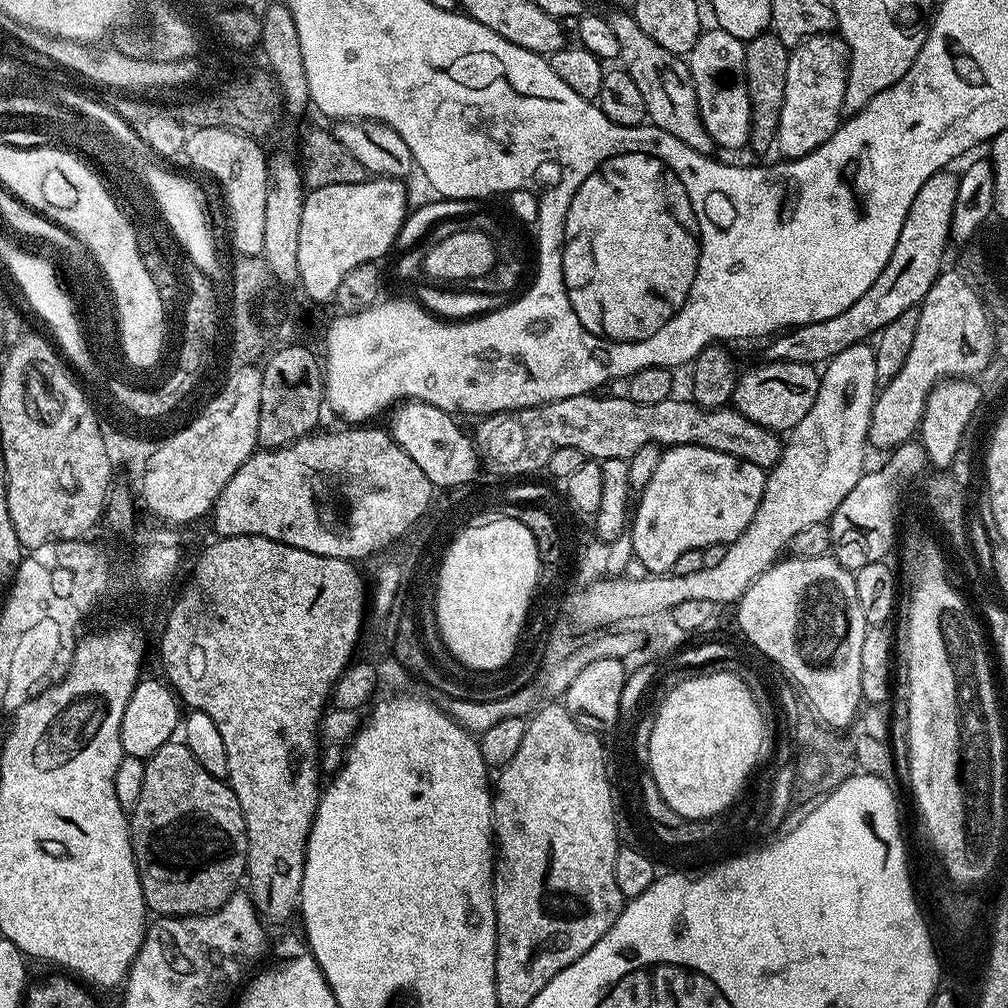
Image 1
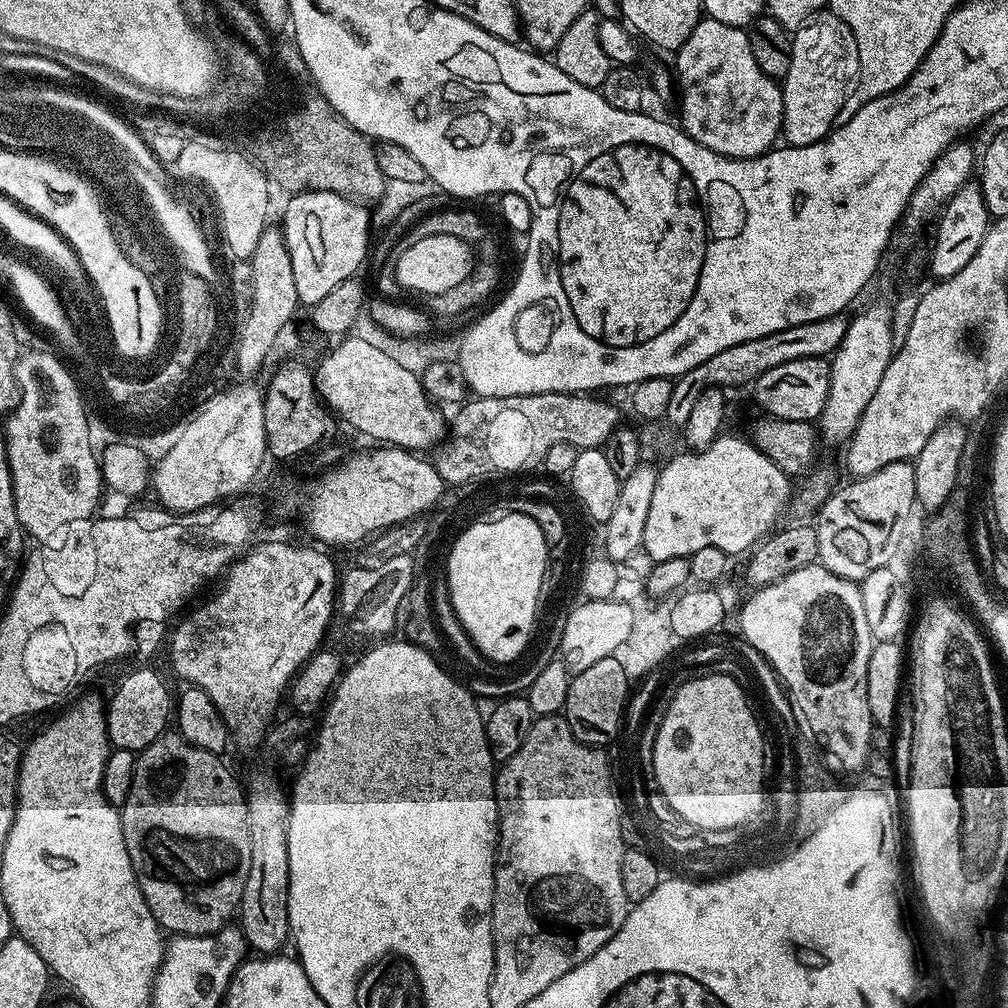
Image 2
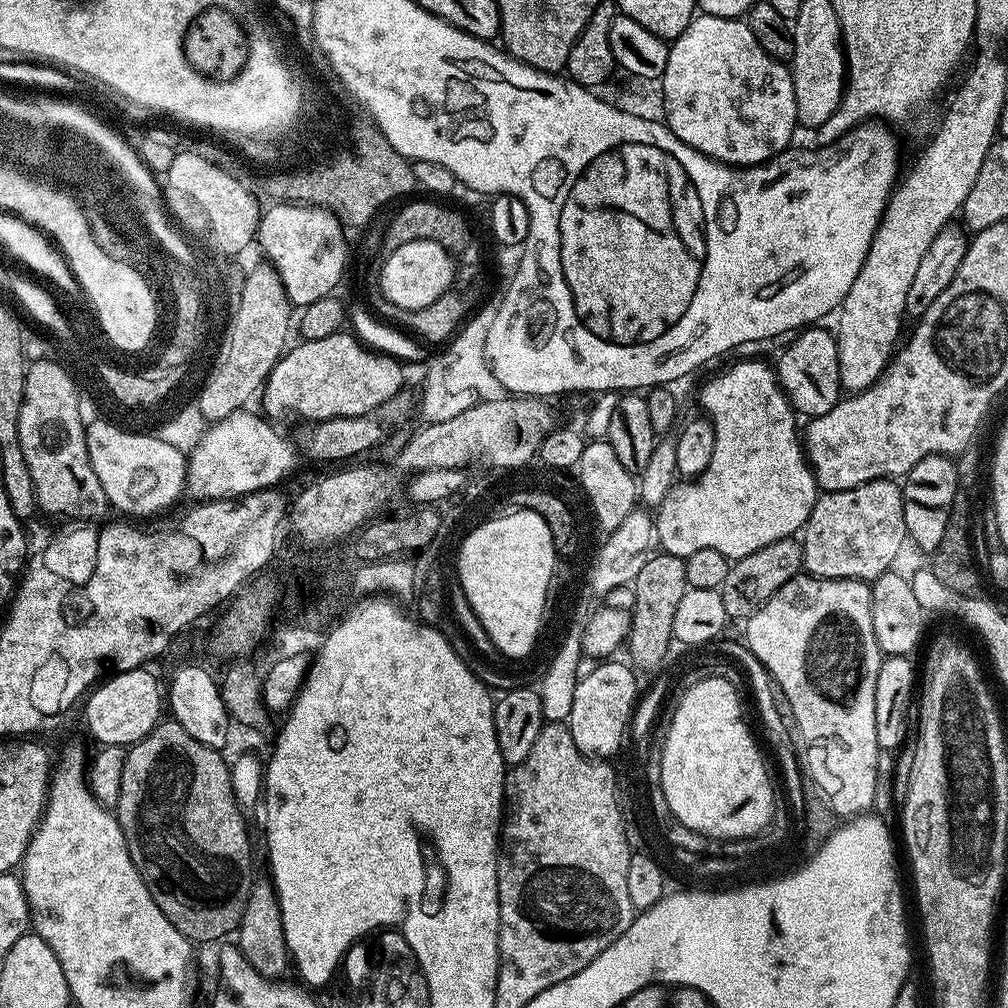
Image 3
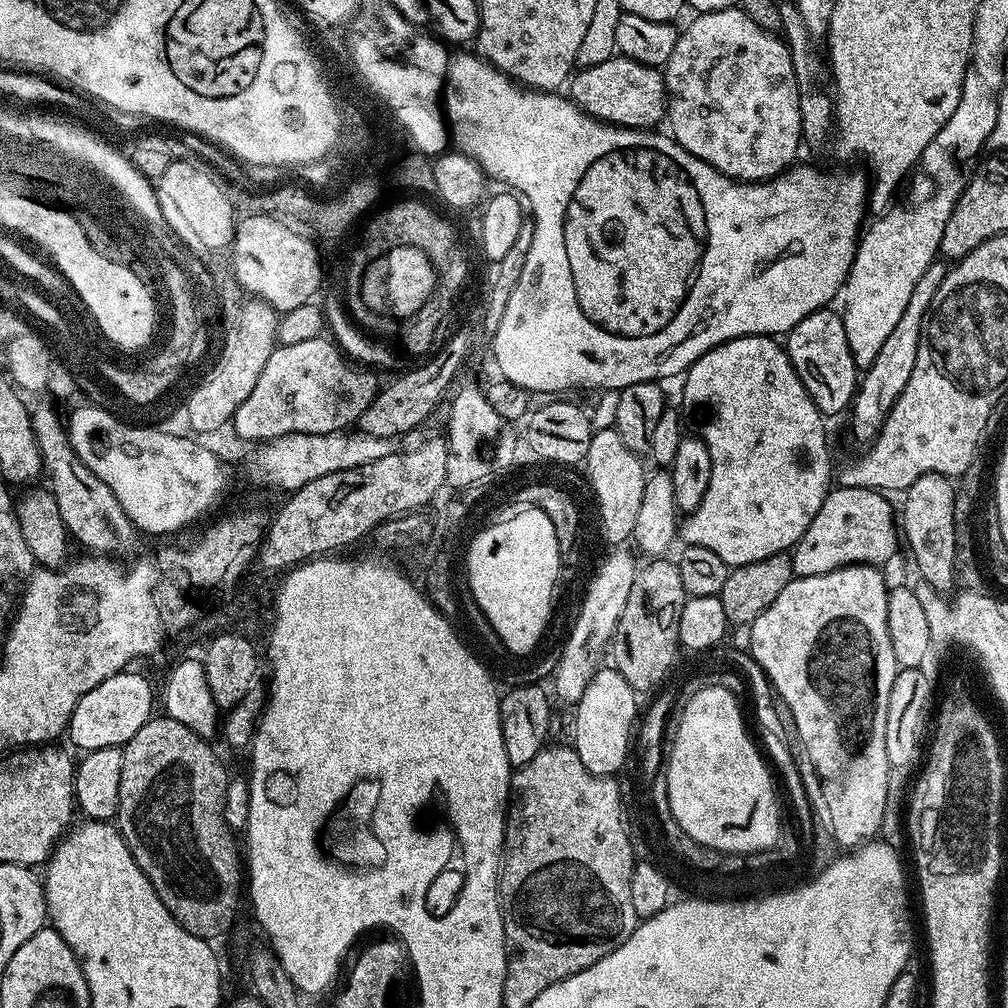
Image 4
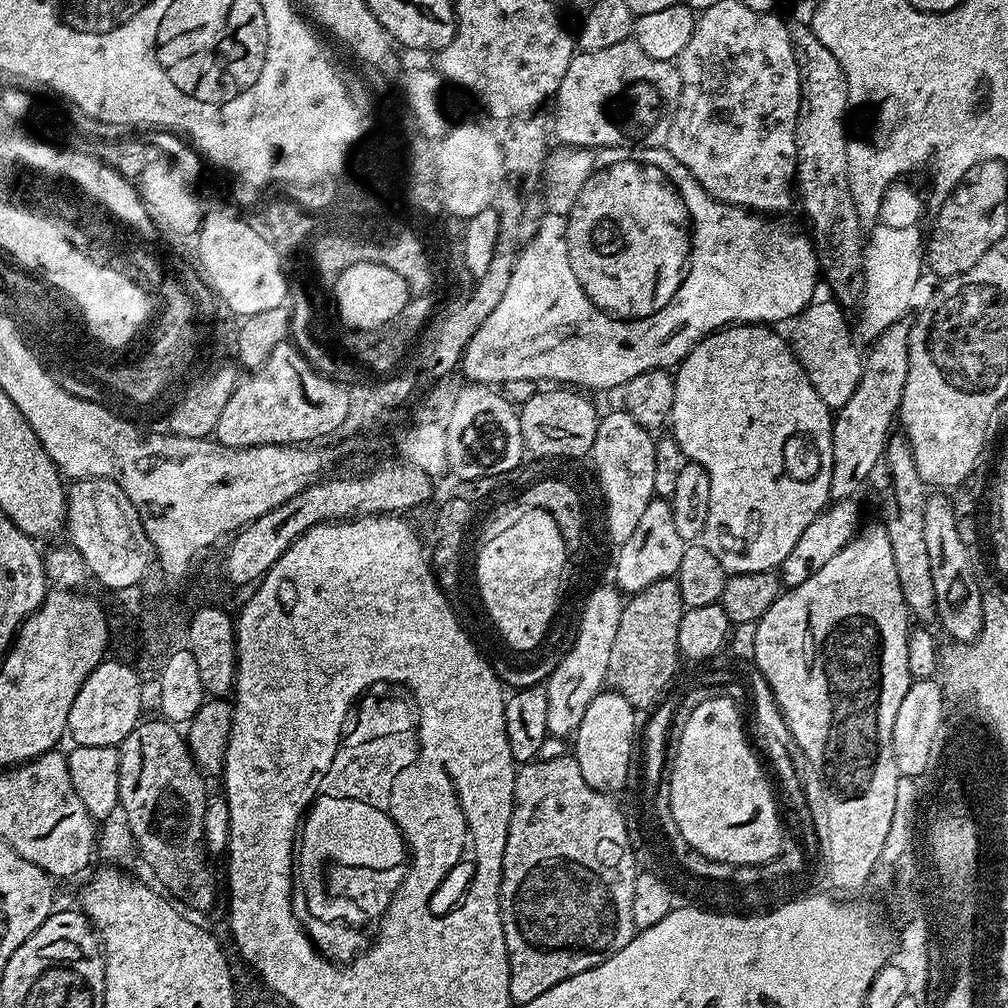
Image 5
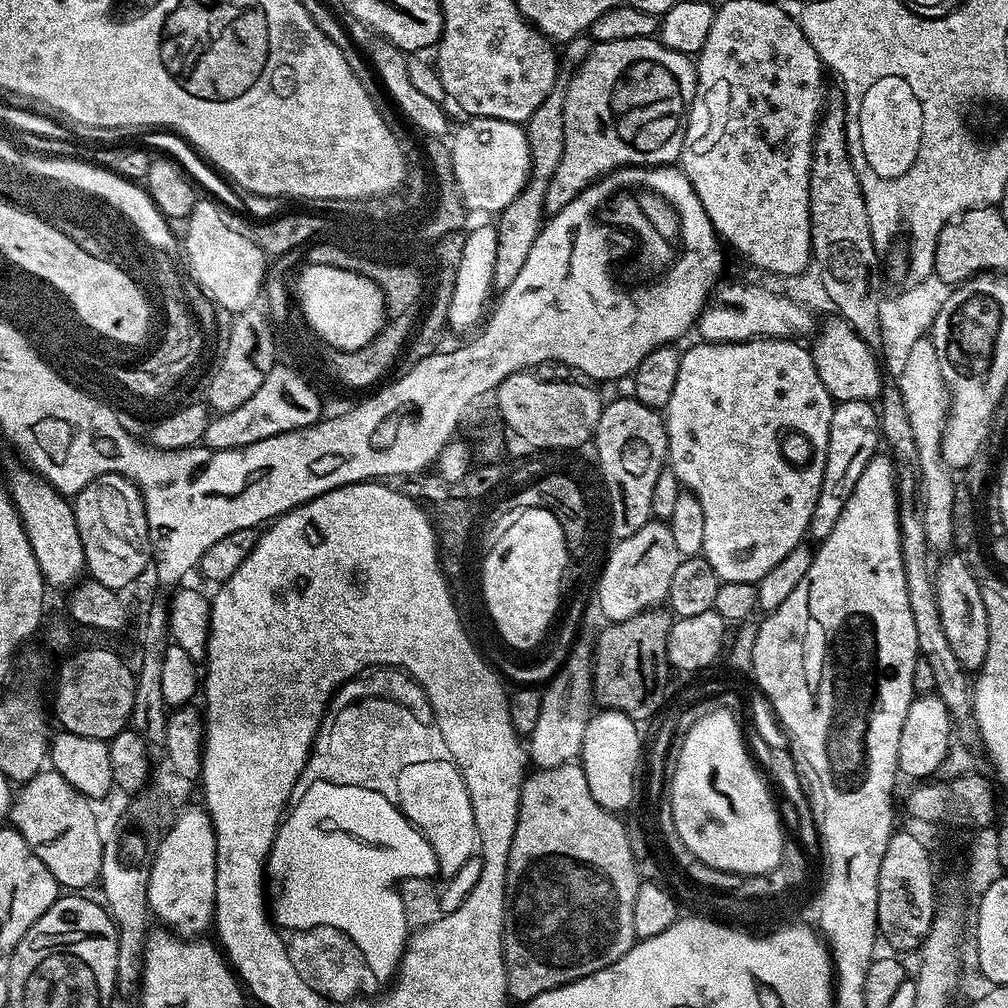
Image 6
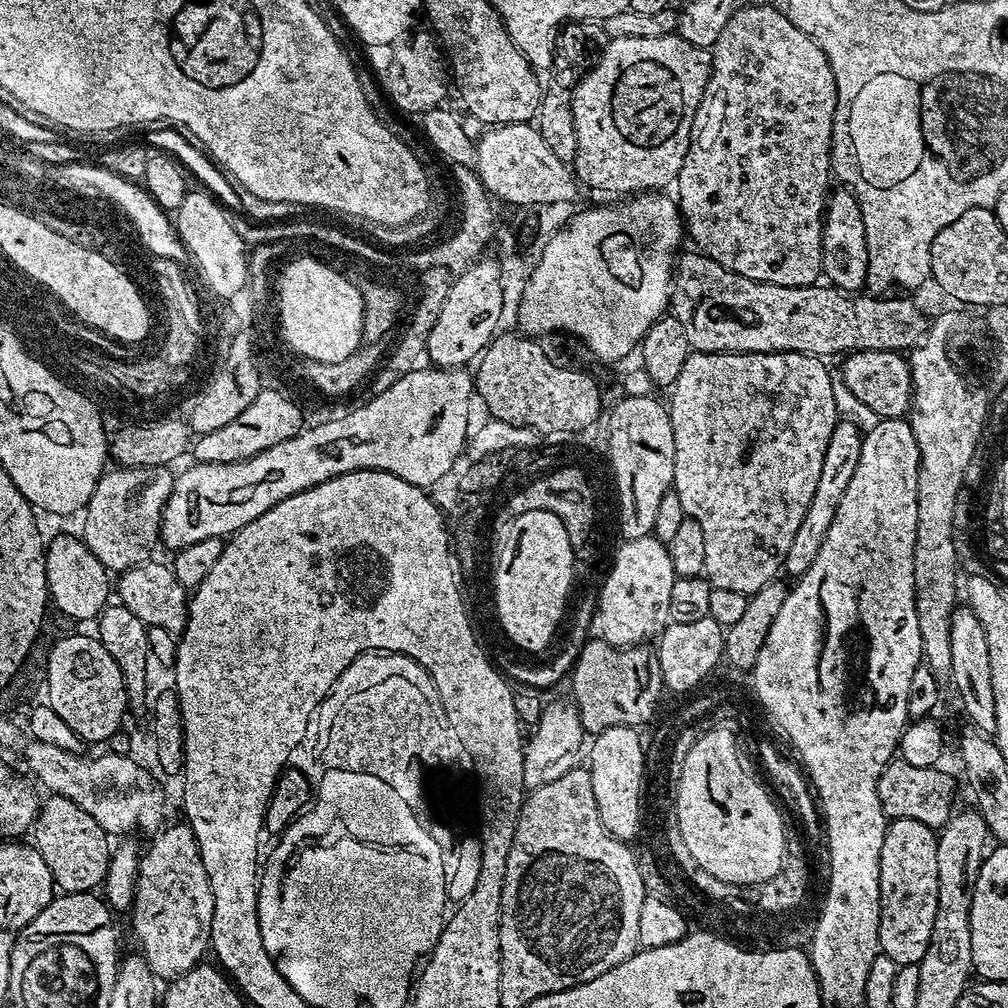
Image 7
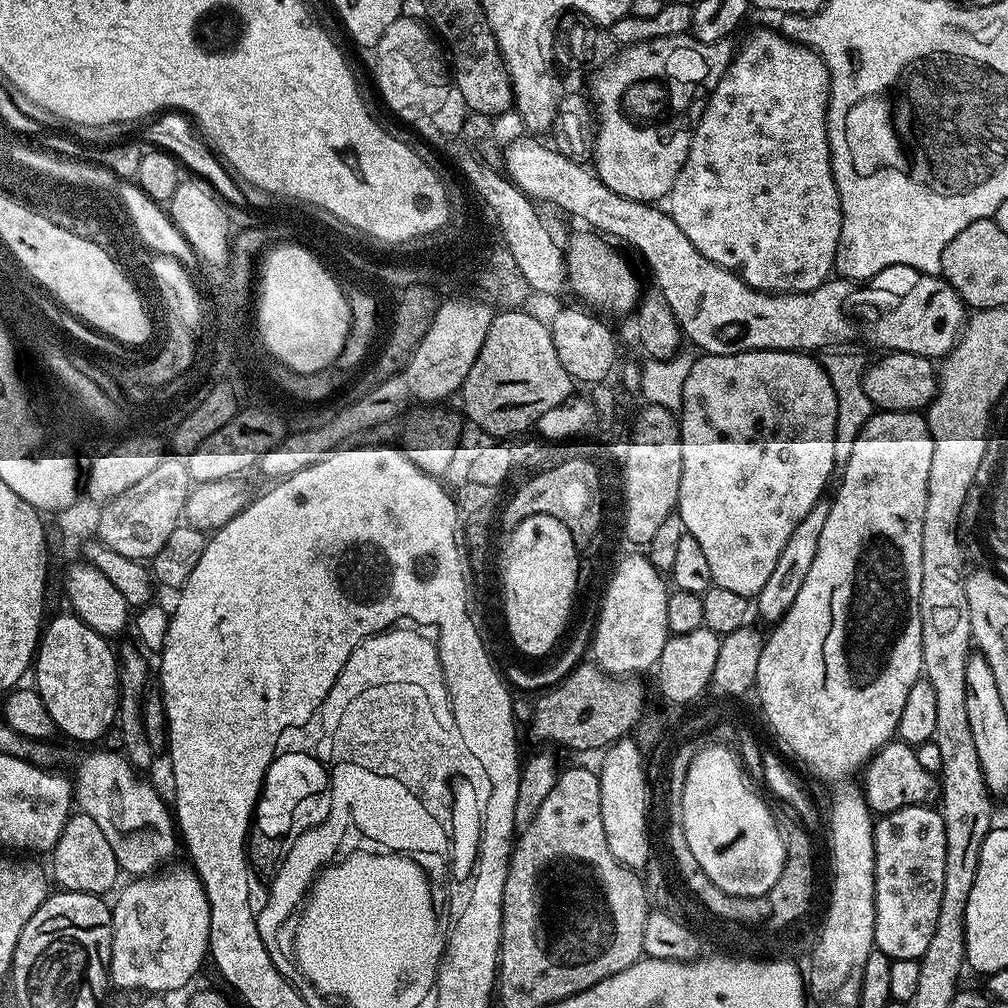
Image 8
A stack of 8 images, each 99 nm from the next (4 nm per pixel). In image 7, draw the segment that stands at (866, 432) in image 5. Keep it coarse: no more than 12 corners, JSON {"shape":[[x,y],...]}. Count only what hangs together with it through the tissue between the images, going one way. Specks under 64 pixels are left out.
{"shape":[[841,419],[783,571],[803,576],[862,458],[862,432]]}

